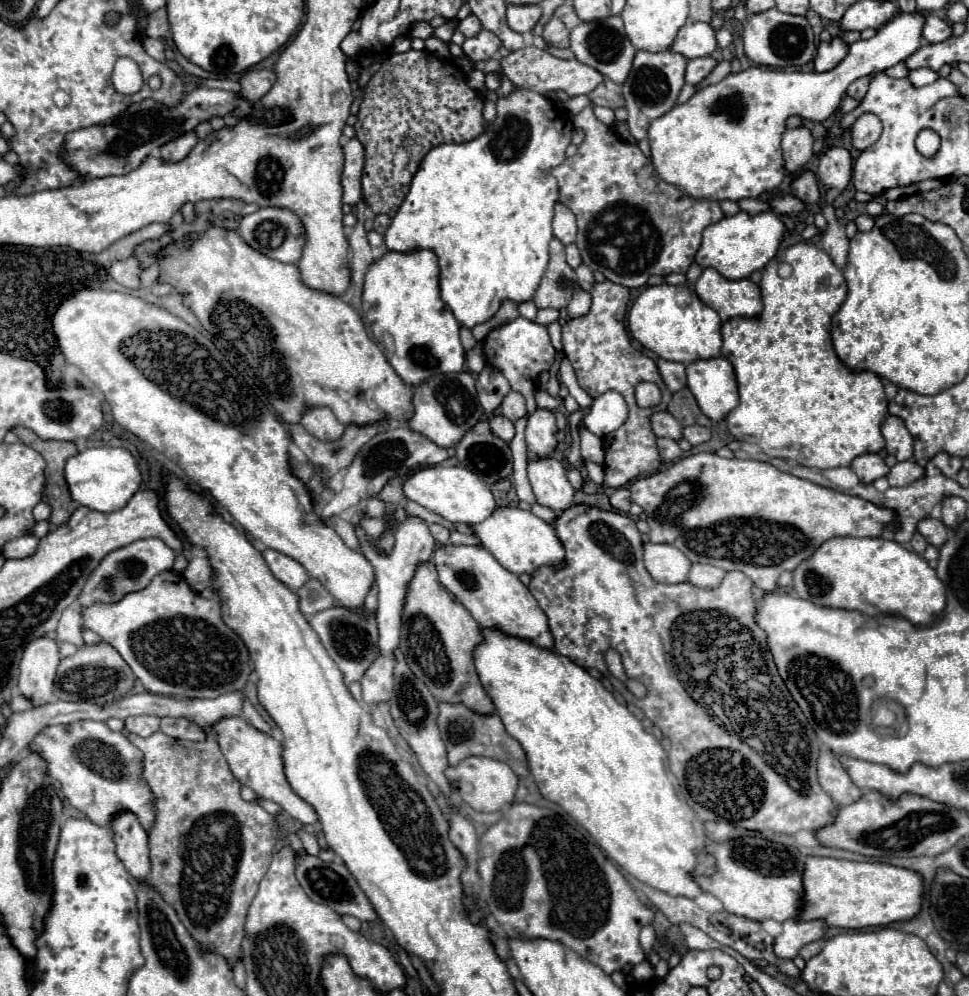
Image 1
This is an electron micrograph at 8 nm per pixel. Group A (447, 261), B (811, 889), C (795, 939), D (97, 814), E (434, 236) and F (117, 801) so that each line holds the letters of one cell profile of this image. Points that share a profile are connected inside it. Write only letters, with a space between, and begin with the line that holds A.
A E
B
C
D F

